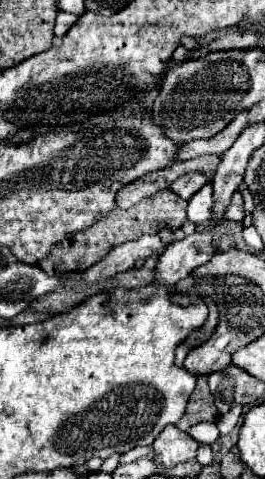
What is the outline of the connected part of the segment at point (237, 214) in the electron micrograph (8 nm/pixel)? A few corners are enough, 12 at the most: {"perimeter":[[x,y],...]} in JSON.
{"perimeter":[[233,193],[225,219],[243,221],[243,195]]}

